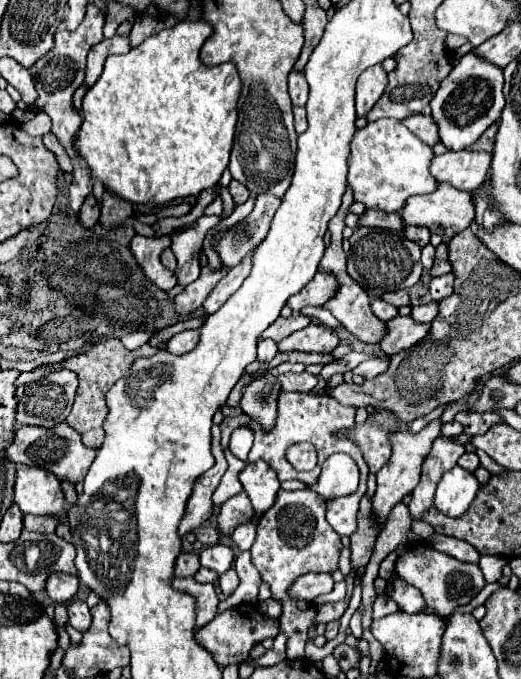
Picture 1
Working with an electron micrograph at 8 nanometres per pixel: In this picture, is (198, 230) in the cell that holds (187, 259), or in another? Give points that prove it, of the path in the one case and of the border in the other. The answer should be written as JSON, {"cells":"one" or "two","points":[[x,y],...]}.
{"cells":"one","points":[[191,244]]}

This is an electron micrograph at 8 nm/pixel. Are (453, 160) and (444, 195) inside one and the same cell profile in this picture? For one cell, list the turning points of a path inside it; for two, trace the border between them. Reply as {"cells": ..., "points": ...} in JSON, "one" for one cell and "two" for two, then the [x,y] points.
{"cells":"two","points":[[439,184],[443,182],[450,183],[450,185],[453,185],[458,189],[474,193]]}

